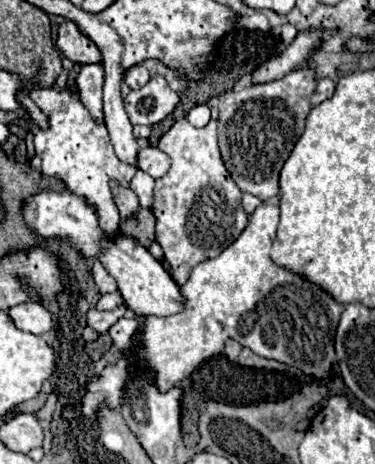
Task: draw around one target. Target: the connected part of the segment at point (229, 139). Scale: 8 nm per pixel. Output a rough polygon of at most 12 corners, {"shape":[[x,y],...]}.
{"shape":[[314,71],[220,97],[218,147],[244,193],[278,195]]}

